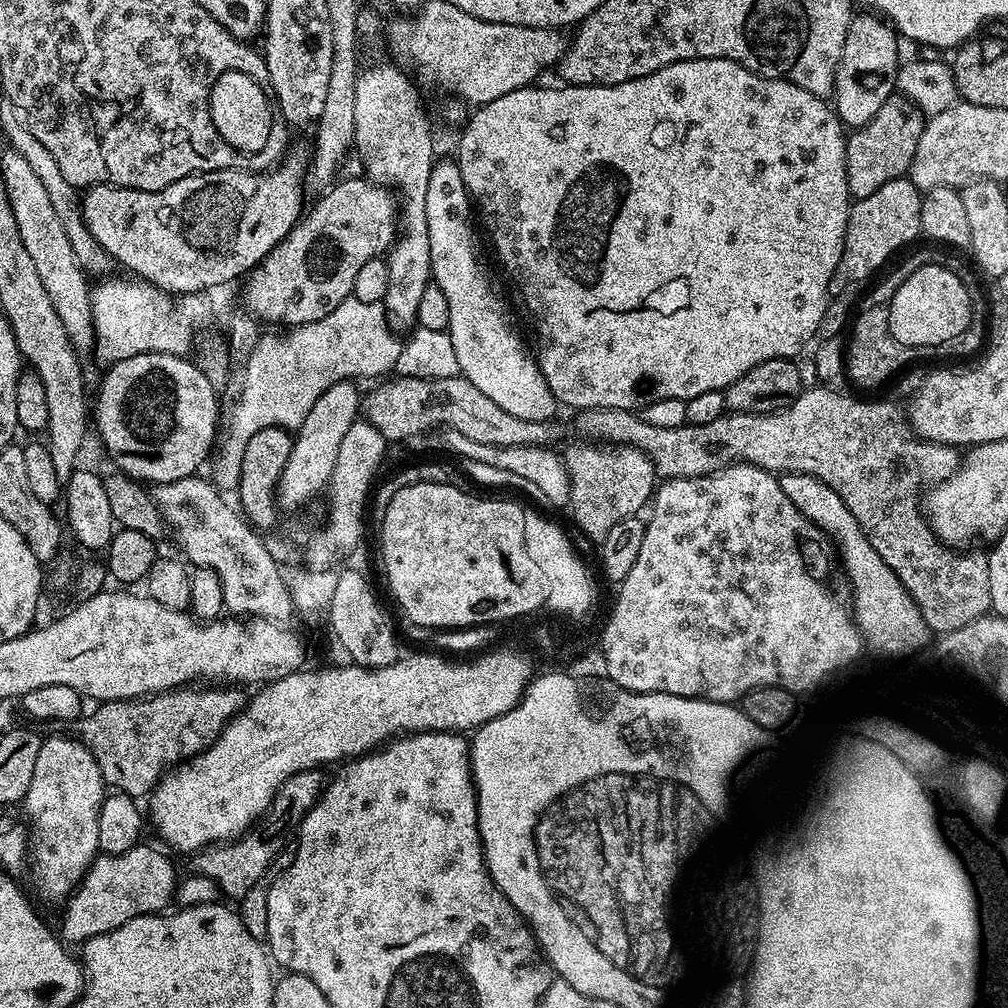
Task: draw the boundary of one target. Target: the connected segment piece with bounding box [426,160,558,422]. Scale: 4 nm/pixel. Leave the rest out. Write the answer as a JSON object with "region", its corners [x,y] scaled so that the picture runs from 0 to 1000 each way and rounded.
{"region":[[[444,159],[430,162],[427,181],[423,188],[423,228],[427,228],[427,260],[429,261],[429,278],[438,286],[445,305],[444,333],[450,339],[450,351],[454,351],[456,372],[460,373],[482,395],[494,399],[498,407],[511,411],[513,415],[522,415],[526,419],[538,419],[549,416],[554,402],[548,388],[542,383],[542,377],[532,360],[532,354],[520,342],[518,334],[512,330],[504,310],[500,307],[500,298],[492,291],[480,262],[476,259],[476,246],[472,243],[472,226],[470,206],[460,187],[460,178],[456,176],[456,164]]]}

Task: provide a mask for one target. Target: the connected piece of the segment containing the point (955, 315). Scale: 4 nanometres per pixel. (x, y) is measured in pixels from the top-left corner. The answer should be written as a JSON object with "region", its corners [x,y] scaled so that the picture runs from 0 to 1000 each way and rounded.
{"region":[[[917,262],[907,267],[890,284],[885,299],[880,299],[879,305],[883,312],[883,331],[887,331],[895,343],[910,347],[929,345],[932,341],[943,342],[950,331],[960,326],[966,313],[959,284],[933,262]]]}

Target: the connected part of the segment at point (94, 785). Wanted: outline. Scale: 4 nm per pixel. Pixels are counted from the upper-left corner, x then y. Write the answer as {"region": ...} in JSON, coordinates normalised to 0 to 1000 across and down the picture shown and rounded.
{"region":[[[68,730],[47,731],[41,737],[30,784],[26,784],[22,795],[30,818],[32,877],[42,892],[59,895],[66,894],[74,885],[99,845],[97,808],[105,789],[93,748],[78,732]]]}

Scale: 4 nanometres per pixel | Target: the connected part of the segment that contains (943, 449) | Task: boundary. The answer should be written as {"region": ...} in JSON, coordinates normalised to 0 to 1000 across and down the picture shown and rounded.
{"region":[[[809,384],[803,389],[802,386],[795,388],[786,400],[771,405],[769,409],[722,409],[708,415],[708,419],[674,419],[668,425],[663,421],[646,421],[622,405],[580,405],[570,410],[571,425],[579,432],[576,434],[584,438],[624,440],[626,444],[637,446],[647,455],[652,473],[659,476],[699,472],[731,458],[747,460],[767,470],[796,468],[811,472],[827,486],[827,490],[831,490],[831,494],[835,494],[835,498],[839,498],[843,510],[851,514],[851,522],[859,530],[863,542],[867,542],[875,558],[891,569],[926,628],[945,627],[972,611],[981,610],[984,598],[979,551],[975,547],[960,548],[964,546],[953,546],[934,538],[915,507],[918,487],[947,470],[954,455],[953,449],[945,441],[929,440],[910,433],[894,402],[892,405],[881,397],[852,397],[849,393],[840,393],[841,389],[837,387]]]}

